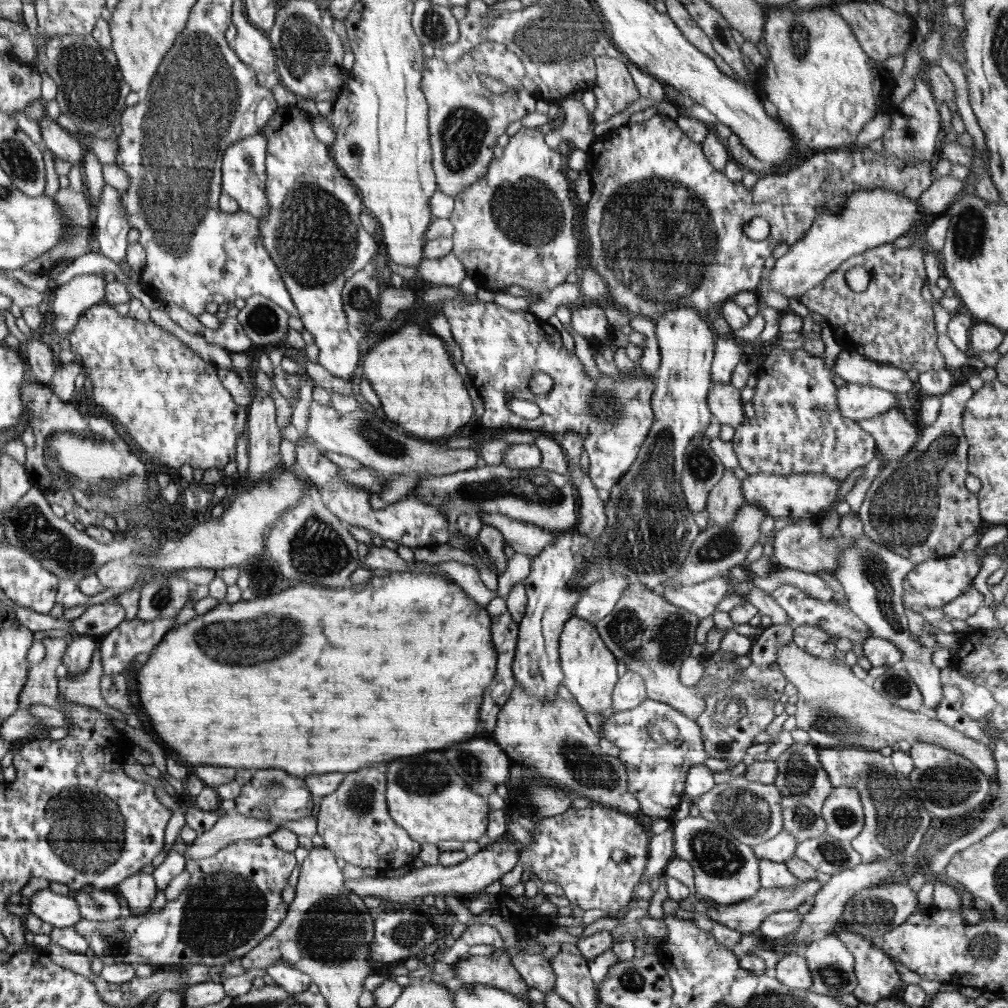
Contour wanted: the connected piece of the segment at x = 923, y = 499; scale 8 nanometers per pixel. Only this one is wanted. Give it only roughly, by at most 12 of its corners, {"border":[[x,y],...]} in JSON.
{"border":[[955,384],[857,511],[868,539],[915,566],[984,523],[964,483]]}

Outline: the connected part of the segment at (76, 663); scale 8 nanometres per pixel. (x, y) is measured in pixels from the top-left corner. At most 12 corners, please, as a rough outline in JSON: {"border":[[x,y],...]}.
{"border":[[75,635],[66,646],[62,668],[84,674],[98,639]]}

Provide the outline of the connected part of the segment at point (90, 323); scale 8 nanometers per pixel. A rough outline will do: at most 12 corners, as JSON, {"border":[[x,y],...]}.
{"border":[[105,302],[67,346],[156,463],[222,469],[247,405],[165,329]]}

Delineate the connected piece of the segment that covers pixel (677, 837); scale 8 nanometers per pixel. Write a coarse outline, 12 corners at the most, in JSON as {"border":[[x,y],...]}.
{"border":[[706,817],[672,820],[695,893],[718,905],[760,889],[758,852]]}

